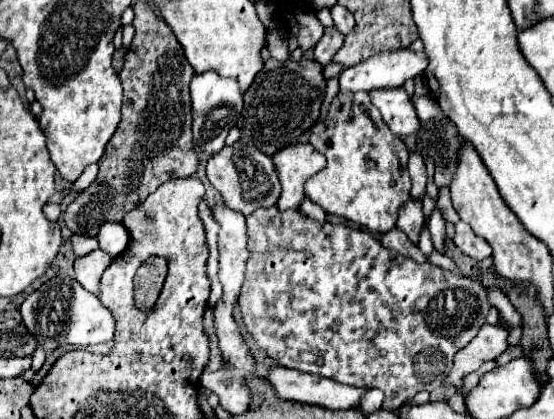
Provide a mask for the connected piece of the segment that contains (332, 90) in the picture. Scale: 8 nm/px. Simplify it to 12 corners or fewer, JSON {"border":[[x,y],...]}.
{"border":[[339,76],[327,82],[321,105],[321,115],[326,115],[339,91]]}

